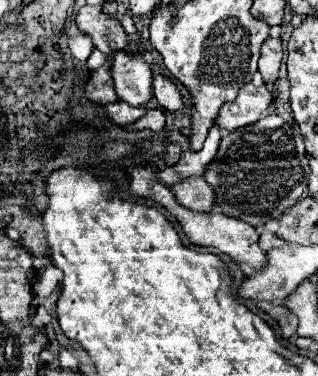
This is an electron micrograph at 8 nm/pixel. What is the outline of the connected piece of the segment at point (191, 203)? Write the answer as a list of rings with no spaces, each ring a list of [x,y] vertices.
[[[187,177],[171,185],[175,199],[191,211],[213,211],[215,195],[203,177]]]

